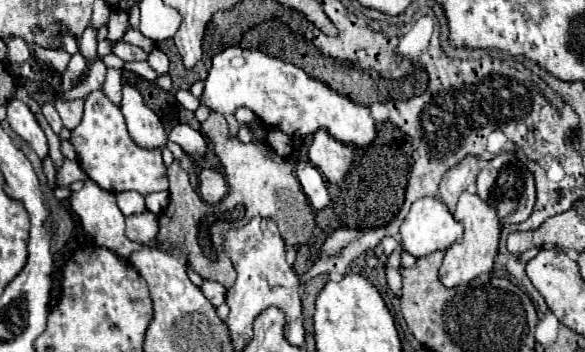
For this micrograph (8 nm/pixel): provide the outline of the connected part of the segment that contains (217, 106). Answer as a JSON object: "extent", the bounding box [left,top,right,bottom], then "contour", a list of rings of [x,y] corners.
{"extent":[200,46,376,148],"contour":[[[230,46],[212,58],[212,68],[204,80],[200,104],[222,112],[230,124],[230,134],[236,136],[240,124],[234,118],[236,108],[250,108],[264,126],[278,128],[290,138],[310,136],[324,128],[342,144],[364,148],[376,136],[376,126],[368,106],[354,104],[350,98],[330,90],[324,82],[310,78],[302,68],[276,60],[260,50],[244,50]]]}

